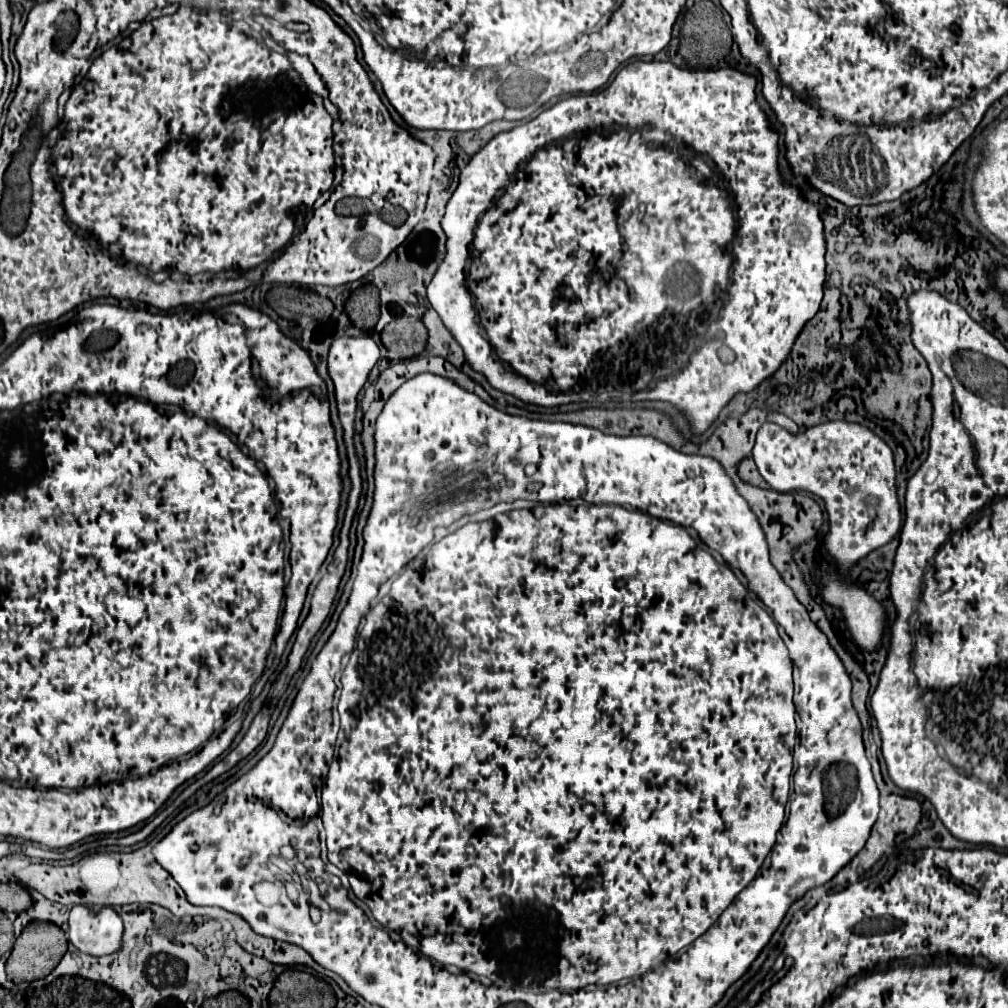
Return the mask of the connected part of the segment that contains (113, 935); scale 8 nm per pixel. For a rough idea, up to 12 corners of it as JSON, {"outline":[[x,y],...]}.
{"outline":[[111,906],[69,911],[68,948],[109,956],[123,946]]}

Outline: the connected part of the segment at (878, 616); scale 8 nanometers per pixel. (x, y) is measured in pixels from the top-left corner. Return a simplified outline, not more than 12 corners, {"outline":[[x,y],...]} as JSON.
{"outline":[[825,422],[757,432],[771,489],[827,500],[815,582],[863,652],[887,610],[847,574],[901,528],[891,448]]}

